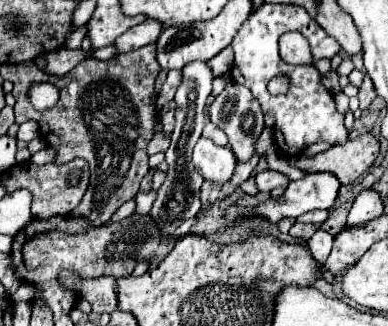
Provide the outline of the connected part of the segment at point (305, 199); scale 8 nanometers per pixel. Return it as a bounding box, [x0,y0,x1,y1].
[226,173,340,225]

